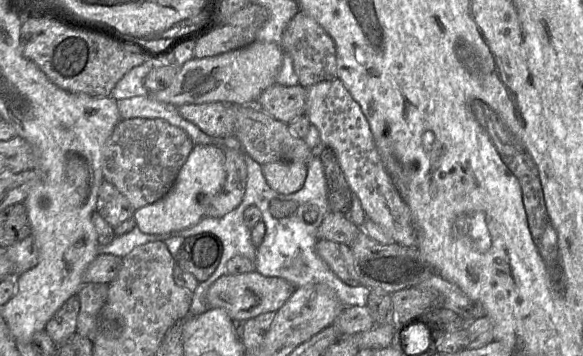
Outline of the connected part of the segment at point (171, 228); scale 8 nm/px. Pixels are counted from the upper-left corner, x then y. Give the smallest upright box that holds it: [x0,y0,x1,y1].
[134,145,226,235]

